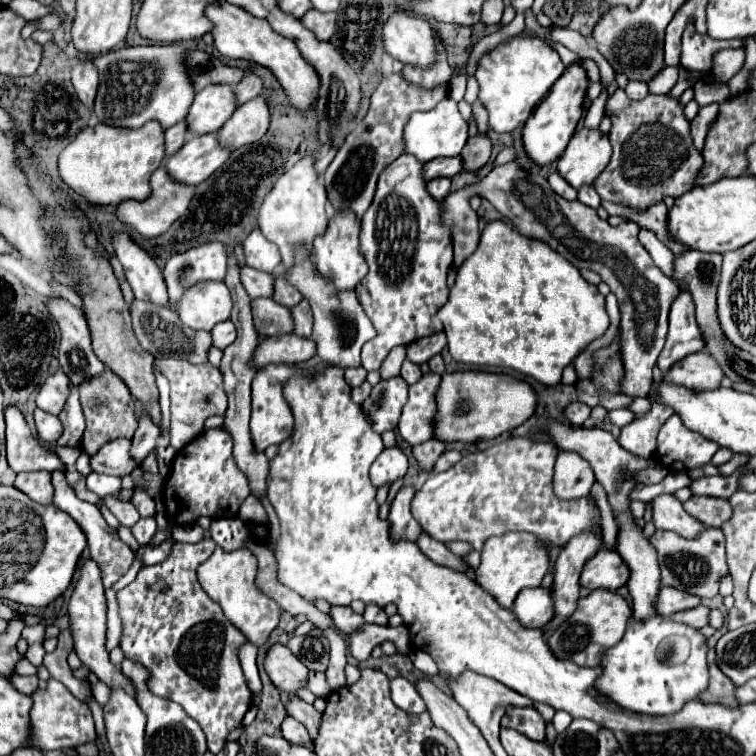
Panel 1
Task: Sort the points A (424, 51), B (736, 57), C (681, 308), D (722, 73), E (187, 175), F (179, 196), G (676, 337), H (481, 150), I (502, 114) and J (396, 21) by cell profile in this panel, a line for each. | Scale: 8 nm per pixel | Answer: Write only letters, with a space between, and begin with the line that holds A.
A J
B D
C G
E
F
H
I

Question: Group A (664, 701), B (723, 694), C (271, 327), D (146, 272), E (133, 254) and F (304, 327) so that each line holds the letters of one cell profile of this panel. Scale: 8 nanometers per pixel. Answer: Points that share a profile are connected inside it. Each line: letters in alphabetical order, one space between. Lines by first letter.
A
B
C
D E
F

